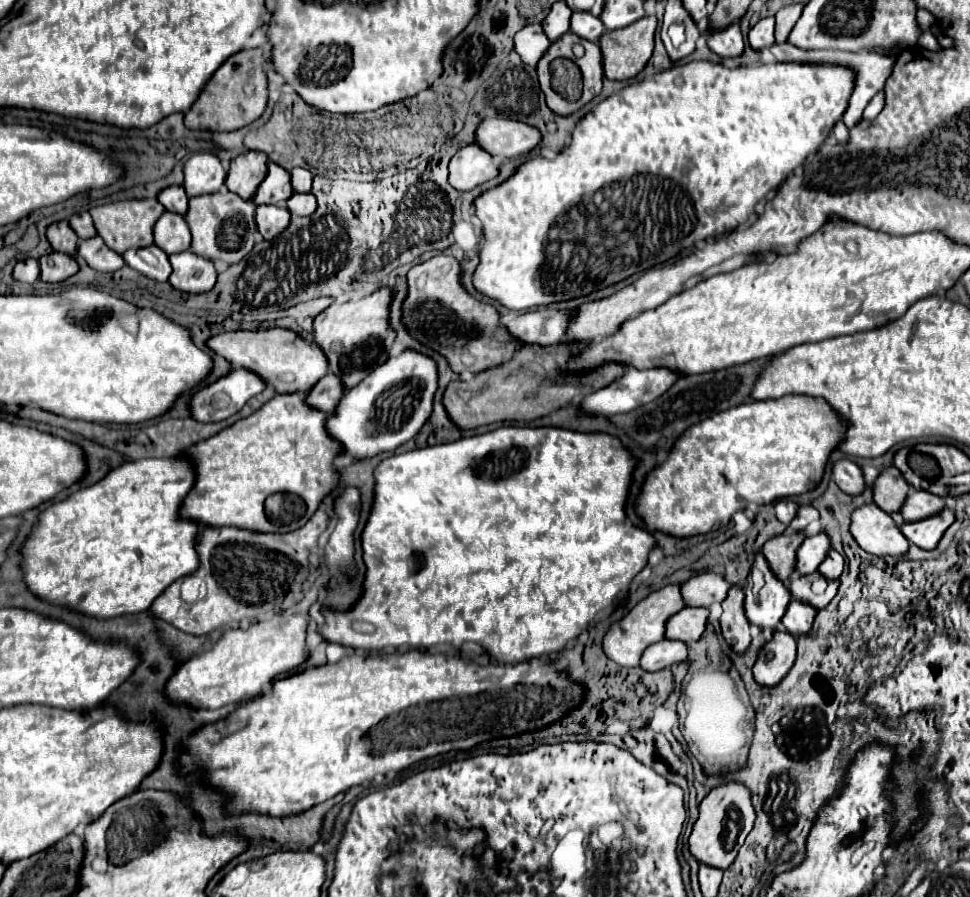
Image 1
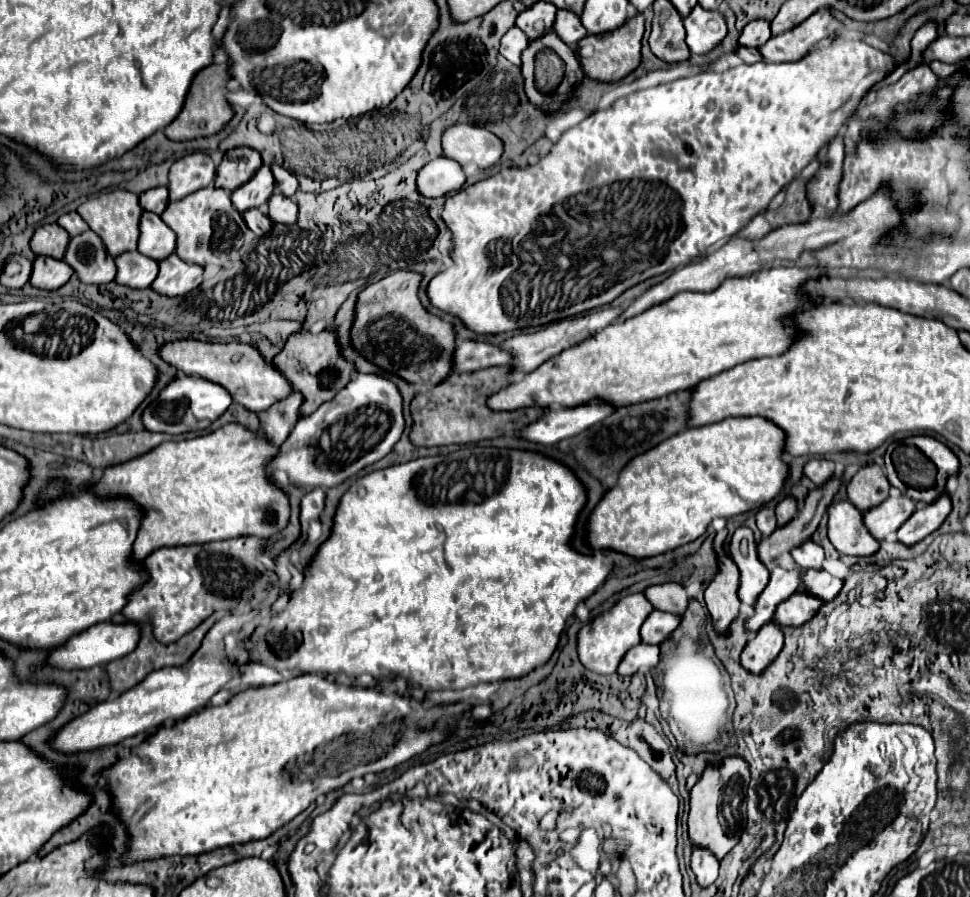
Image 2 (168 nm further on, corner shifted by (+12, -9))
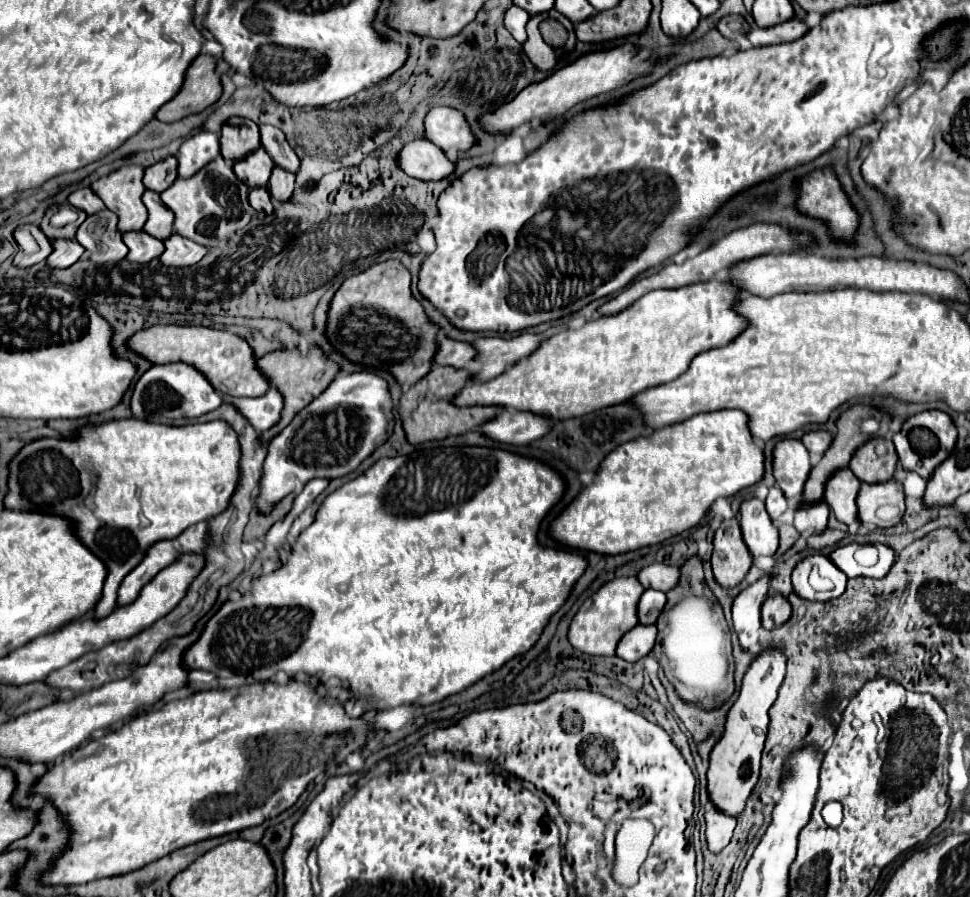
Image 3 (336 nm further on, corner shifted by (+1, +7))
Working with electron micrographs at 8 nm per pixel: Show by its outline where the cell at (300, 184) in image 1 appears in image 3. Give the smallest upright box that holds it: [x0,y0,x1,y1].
[259,124,299,172]

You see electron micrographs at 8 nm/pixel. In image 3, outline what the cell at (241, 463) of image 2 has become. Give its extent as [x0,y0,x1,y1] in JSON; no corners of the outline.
[3,418,239,620]

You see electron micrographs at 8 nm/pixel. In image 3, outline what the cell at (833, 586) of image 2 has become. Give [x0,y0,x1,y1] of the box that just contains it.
[829,544,895,578]

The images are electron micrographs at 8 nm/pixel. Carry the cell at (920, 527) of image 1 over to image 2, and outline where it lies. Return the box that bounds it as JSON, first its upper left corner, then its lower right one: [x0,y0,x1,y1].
[896,494,950,546]

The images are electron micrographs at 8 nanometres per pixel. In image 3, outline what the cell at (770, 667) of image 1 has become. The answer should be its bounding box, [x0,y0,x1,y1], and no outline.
[761,596,791,630]

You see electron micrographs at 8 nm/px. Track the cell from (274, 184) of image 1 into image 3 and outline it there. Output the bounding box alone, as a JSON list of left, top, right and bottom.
[233,148,273,188]

